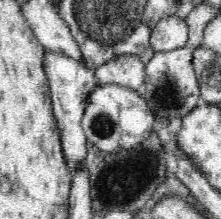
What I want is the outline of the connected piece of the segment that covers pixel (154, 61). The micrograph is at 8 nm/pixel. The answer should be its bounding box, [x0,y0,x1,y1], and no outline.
[140,45,202,118]

